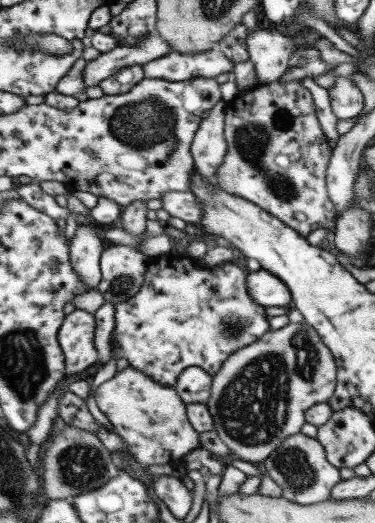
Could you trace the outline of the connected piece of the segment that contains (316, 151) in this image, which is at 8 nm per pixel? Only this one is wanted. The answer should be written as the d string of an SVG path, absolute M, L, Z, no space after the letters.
M303 79L289 82L276 81L271 82L270 84L260 84L260 86L255 89L246 90L245 92L239 91L237 96L228 102L226 114L226 136L229 142L229 153L227 153L225 163L221 165L218 172L220 178L219 186L225 192L232 193L233 196L247 199L248 201L263 207L266 211L271 212L272 215L275 215L290 227L296 228L303 236L309 236L313 231L317 231L317 229L337 227L339 213L328 191L329 168L331 167L334 149L329 146L329 139L327 139L327 135L325 135L325 131L323 131L323 127L321 126L321 121L319 121L313 93L303 85Z

